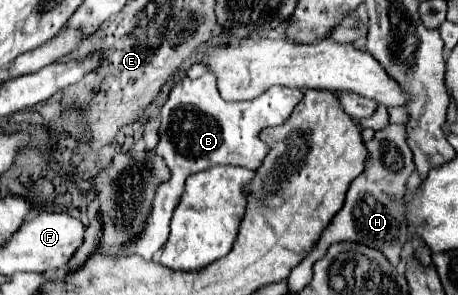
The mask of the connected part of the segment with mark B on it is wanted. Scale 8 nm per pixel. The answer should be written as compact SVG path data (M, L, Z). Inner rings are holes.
M204 74L196 80L184 78L180 80L170 96L168 102L162 106L162 122L160 122L160 142L156 152L166 160L168 168L172 170L172 178L158 186L158 194L154 198L154 208L150 220L146 222L146 230L142 238L136 238L130 246L122 248L122 254L138 254L152 260L154 252L162 248L170 232L170 218L174 208L180 202L184 182L190 174L208 170L216 164L234 164L244 166L250 170L258 170L264 156L270 152L270 146L260 140L260 132L270 126L280 126L288 120L296 104L302 100L302 92L284 86L272 86L264 94L242 100L242 102L226 102L218 94L216 76Z

